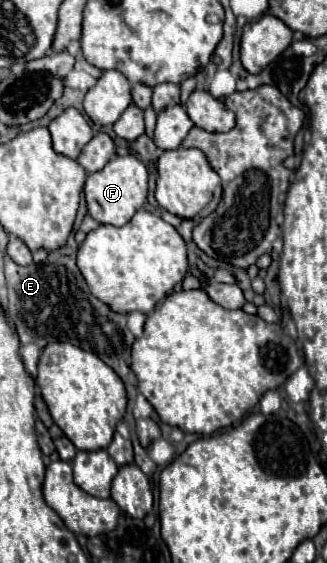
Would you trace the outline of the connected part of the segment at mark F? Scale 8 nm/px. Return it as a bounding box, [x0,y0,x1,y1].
[84,154,148,226]

